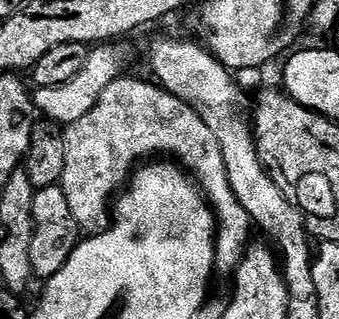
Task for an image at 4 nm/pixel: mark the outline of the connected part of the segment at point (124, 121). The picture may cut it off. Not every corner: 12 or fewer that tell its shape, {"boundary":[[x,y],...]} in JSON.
{"boundary":[[122,78],[64,129],[78,229],[106,223],[139,162],[172,158],[217,218],[216,271],[255,225],[207,122]]}

